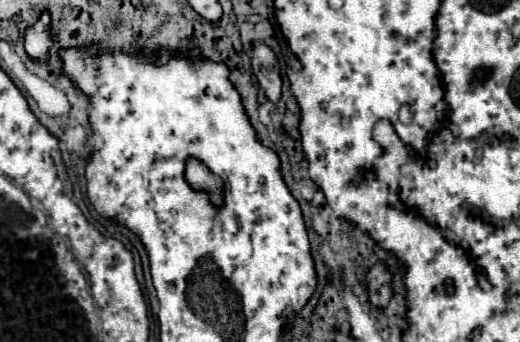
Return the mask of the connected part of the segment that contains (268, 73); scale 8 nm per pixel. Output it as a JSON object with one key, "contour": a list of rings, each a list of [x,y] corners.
{"contour":[[[260,44],[260,46],[254,48],[252,70],[254,70],[260,86],[264,88],[268,100],[278,102],[280,92],[282,92],[282,78],[280,78],[278,58],[276,58],[276,54],[274,54],[274,50],[270,46]]]}

